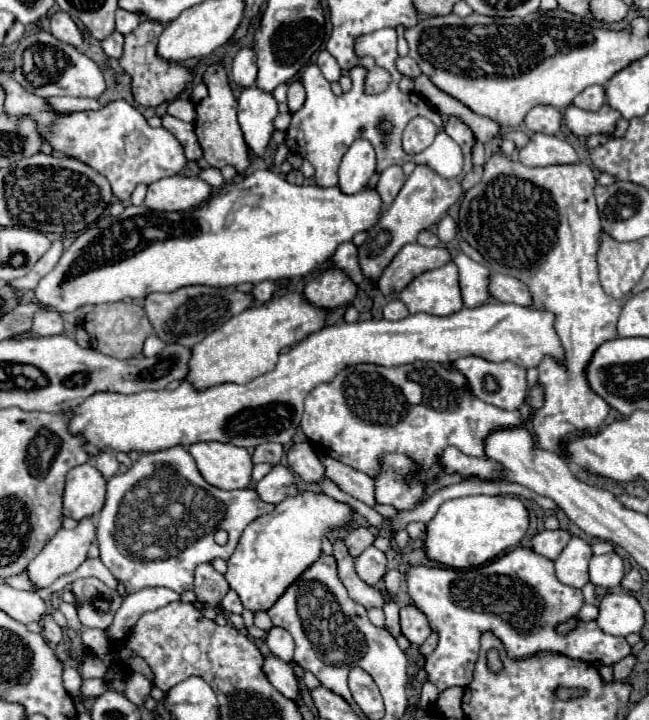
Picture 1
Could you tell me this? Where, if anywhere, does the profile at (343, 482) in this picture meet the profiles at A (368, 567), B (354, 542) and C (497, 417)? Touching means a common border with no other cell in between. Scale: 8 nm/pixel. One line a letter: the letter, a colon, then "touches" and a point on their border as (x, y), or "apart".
A: apart
B: apart
C: touches (347, 464)

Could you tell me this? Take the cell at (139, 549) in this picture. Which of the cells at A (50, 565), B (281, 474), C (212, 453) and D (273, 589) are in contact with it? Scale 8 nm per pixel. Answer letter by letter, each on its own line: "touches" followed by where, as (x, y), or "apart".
A: touches (95, 528)
B: touches (263, 500)
C: touches (206, 480)
D: touches (245, 528)

